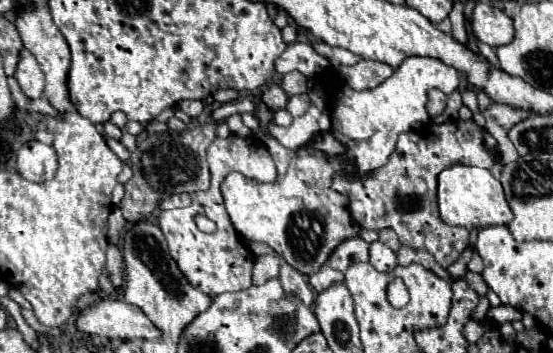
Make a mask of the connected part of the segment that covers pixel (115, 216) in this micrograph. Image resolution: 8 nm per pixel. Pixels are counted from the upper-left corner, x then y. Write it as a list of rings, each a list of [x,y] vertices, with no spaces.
[[[114,208],[110,214],[110,242],[118,242],[118,234],[122,230],[122,224],[124,224],[122,212],[118,208]]]

